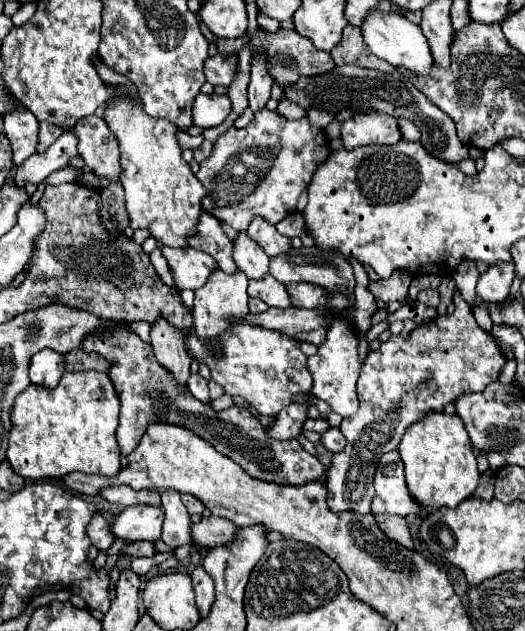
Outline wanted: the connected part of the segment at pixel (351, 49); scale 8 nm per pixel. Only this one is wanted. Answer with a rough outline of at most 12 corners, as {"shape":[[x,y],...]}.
{"shape":[[344,27],[342,41],[330,51],[336,65],[390,73],[392,67],[376,59],[360,27]]}

